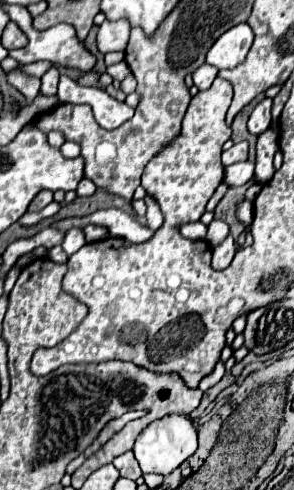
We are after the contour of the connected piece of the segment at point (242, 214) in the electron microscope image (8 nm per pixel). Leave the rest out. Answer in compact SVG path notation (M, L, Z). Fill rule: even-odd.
M243 201L237 209L237 217L239 221L243 221L245 225L249 225L253 221L253 203L251 201Z

